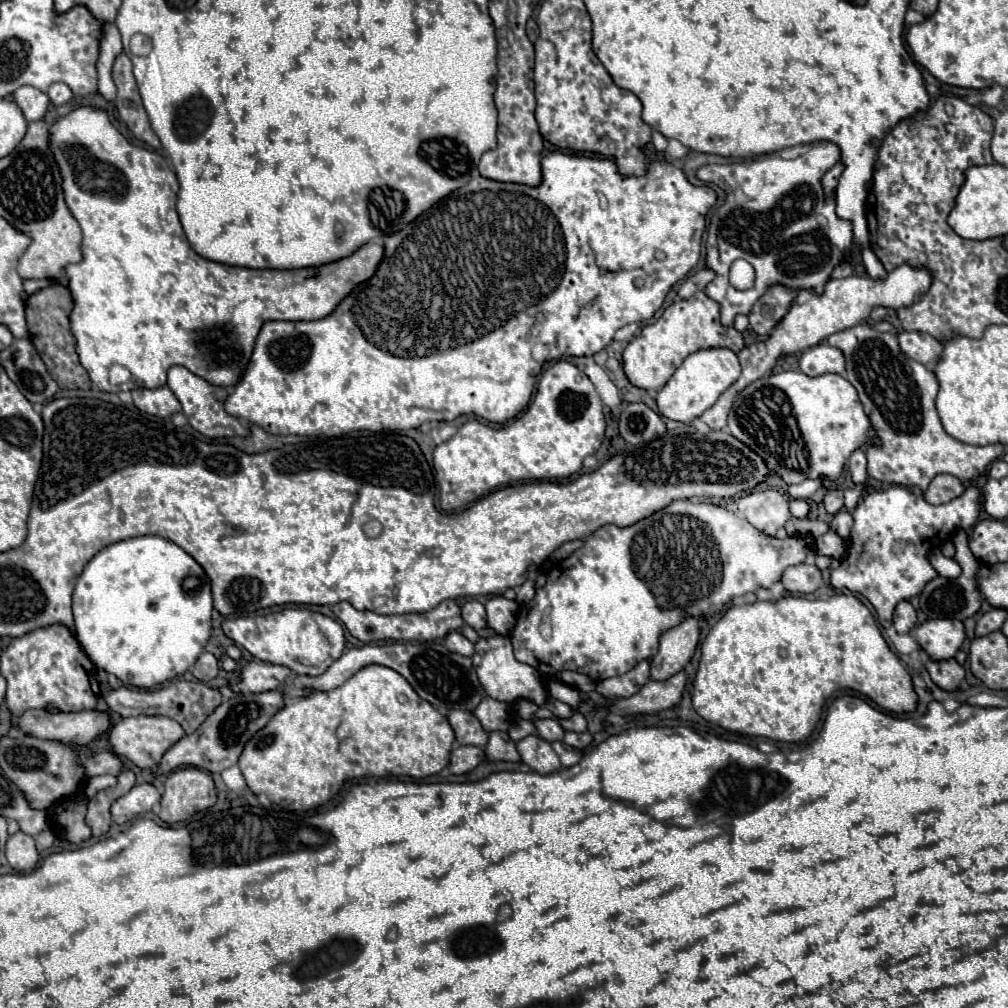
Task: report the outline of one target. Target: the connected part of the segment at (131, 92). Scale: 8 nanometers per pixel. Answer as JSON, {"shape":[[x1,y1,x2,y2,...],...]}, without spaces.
{"shape":[[119,54,113,64,113,82,117,86,117,100,115,106,119,110,121,120,129,126,129,130,135,134,137,140,149,144,151,148,161,148,161,142,157,134,153,134,149,126,149,118,145,114,135,78,133,78,133,66,127,54]]}

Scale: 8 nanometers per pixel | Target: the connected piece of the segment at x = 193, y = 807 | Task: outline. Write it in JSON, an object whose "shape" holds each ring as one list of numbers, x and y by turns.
{"shape":[[179,768,167,776,163,786,159,818,167,824,183,822,217,802,211,776,199,768]]}

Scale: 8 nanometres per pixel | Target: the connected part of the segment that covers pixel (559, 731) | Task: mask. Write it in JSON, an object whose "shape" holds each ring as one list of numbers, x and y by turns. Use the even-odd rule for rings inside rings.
{"shape":[[545,718,545,720,533,720,535,724,535,730,539,734,539,738,547,740,547,742,553,742,553,740,563,740,563,728,557,720,551,720,551,718]]}

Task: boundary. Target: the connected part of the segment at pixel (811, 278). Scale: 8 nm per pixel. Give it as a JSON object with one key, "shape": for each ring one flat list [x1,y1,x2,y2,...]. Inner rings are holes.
{"shape":[[817,142,805,156,793,160,773,154,753,162,707,164,699,168,699,180,715,182,727,192,725,204,715,210,711,218,711,224,717,226,717,234,707,240,707,266,717,272,717,278,705,288,705,294,721,304,721,322,725,326,733,326,737,314,749,314,757,298,773,284,783,284,791,290,815,290,821,294,833,268,849,256,853,226,849,220,835,214,833,196,827,198,821,188,823,174,831,170,839,158,841,150,837,144],[737,258,745,258,757,272,751,290,739,292,731,286,727,288,725,274,729,264]]}

